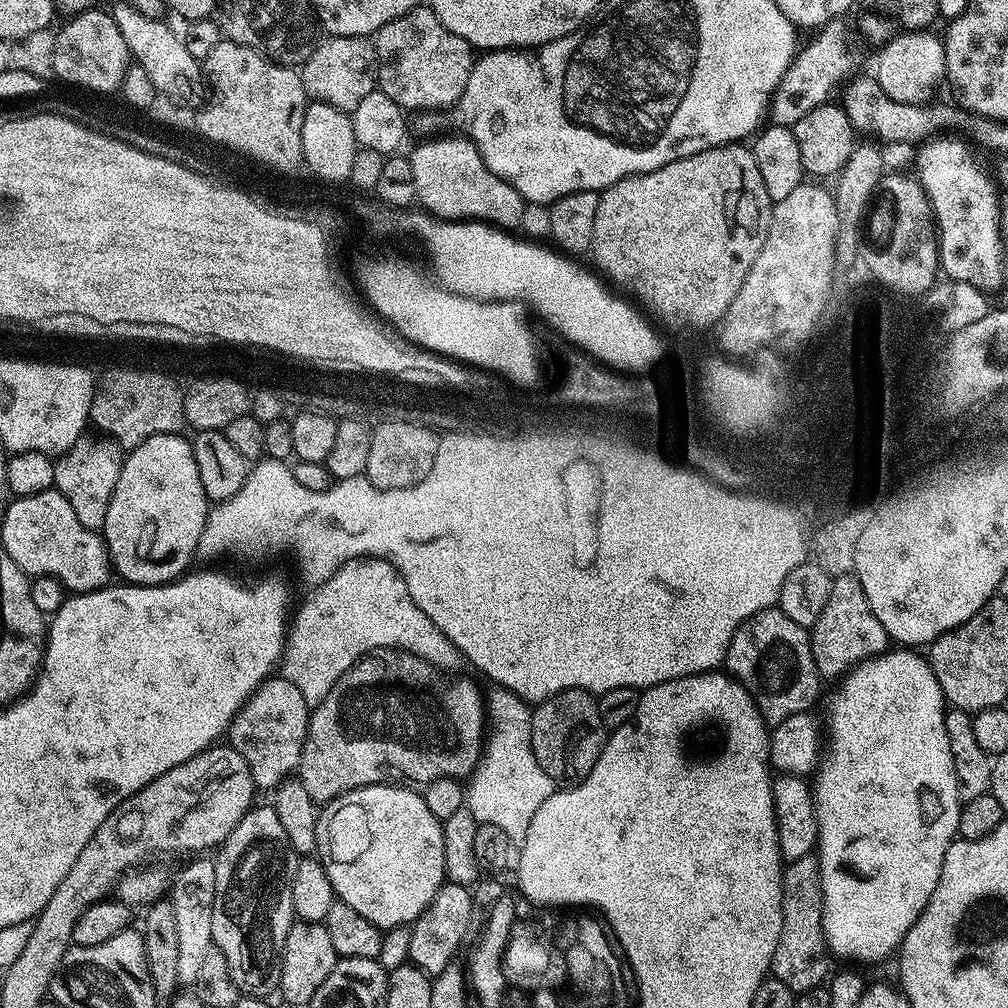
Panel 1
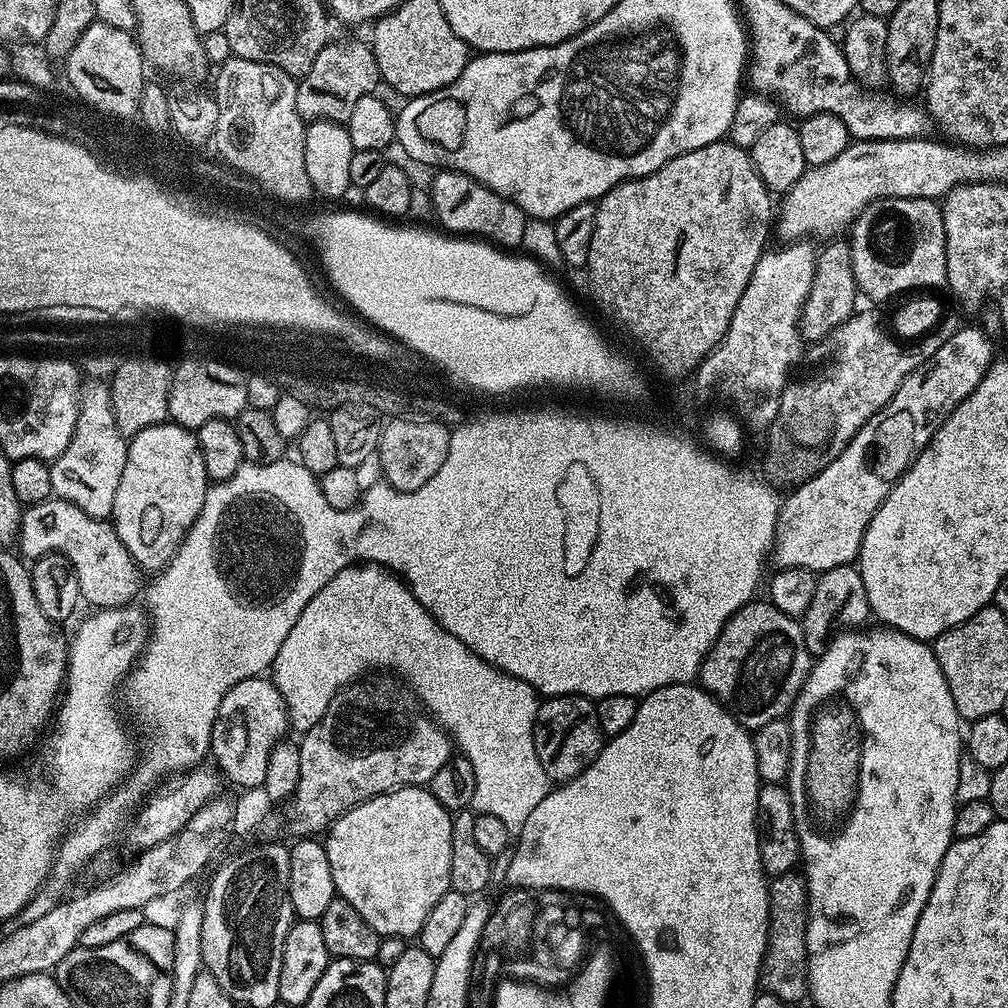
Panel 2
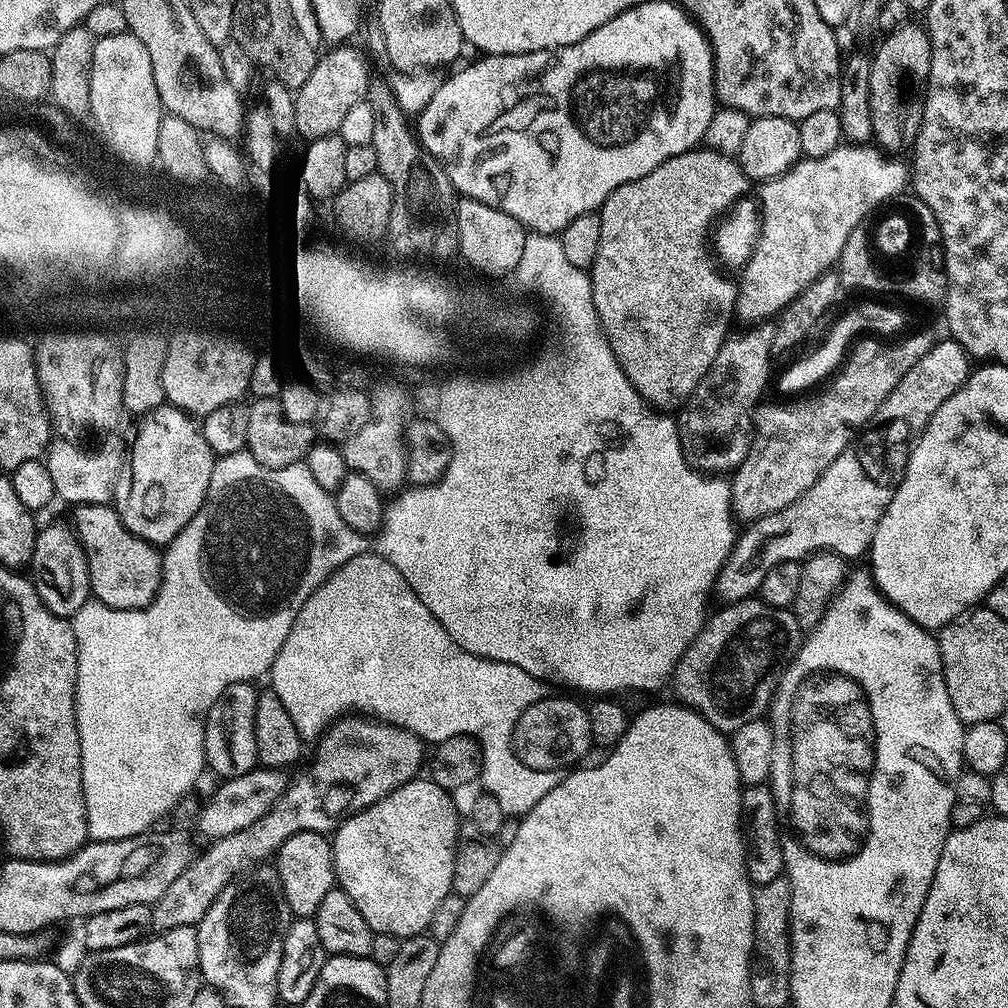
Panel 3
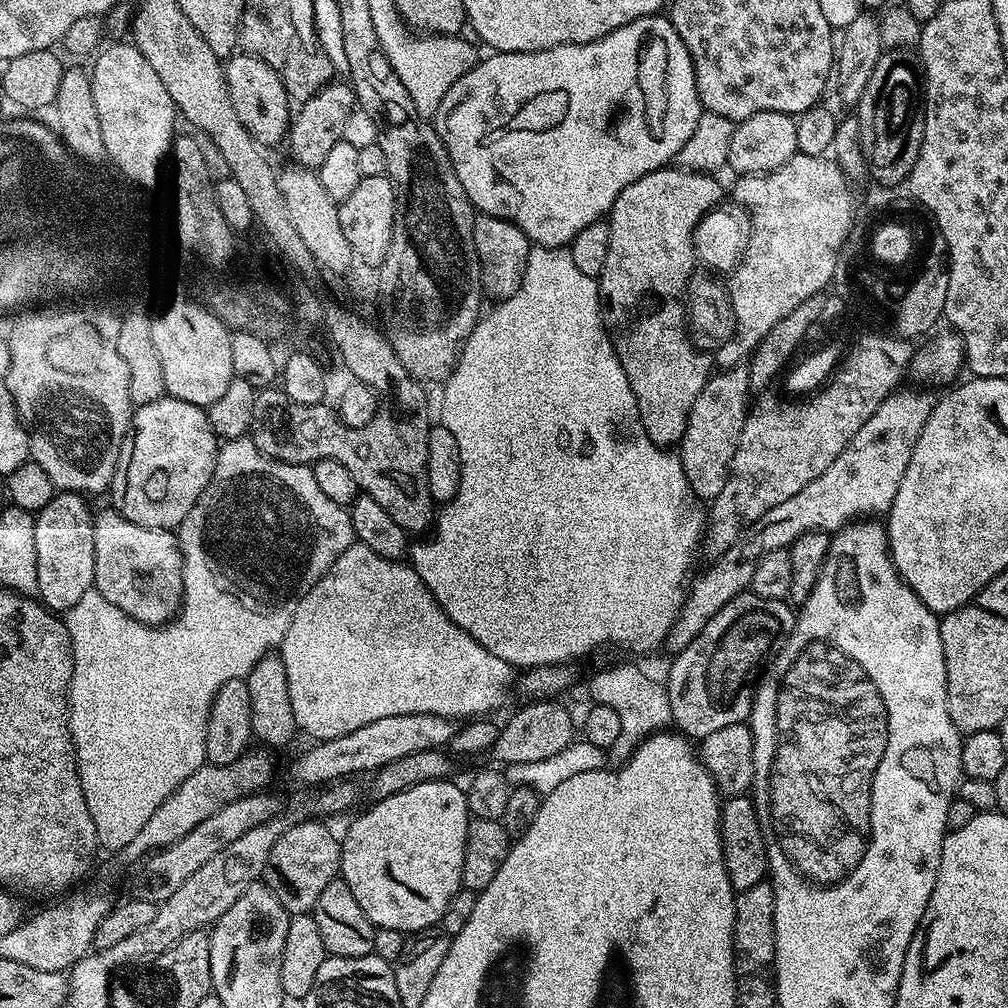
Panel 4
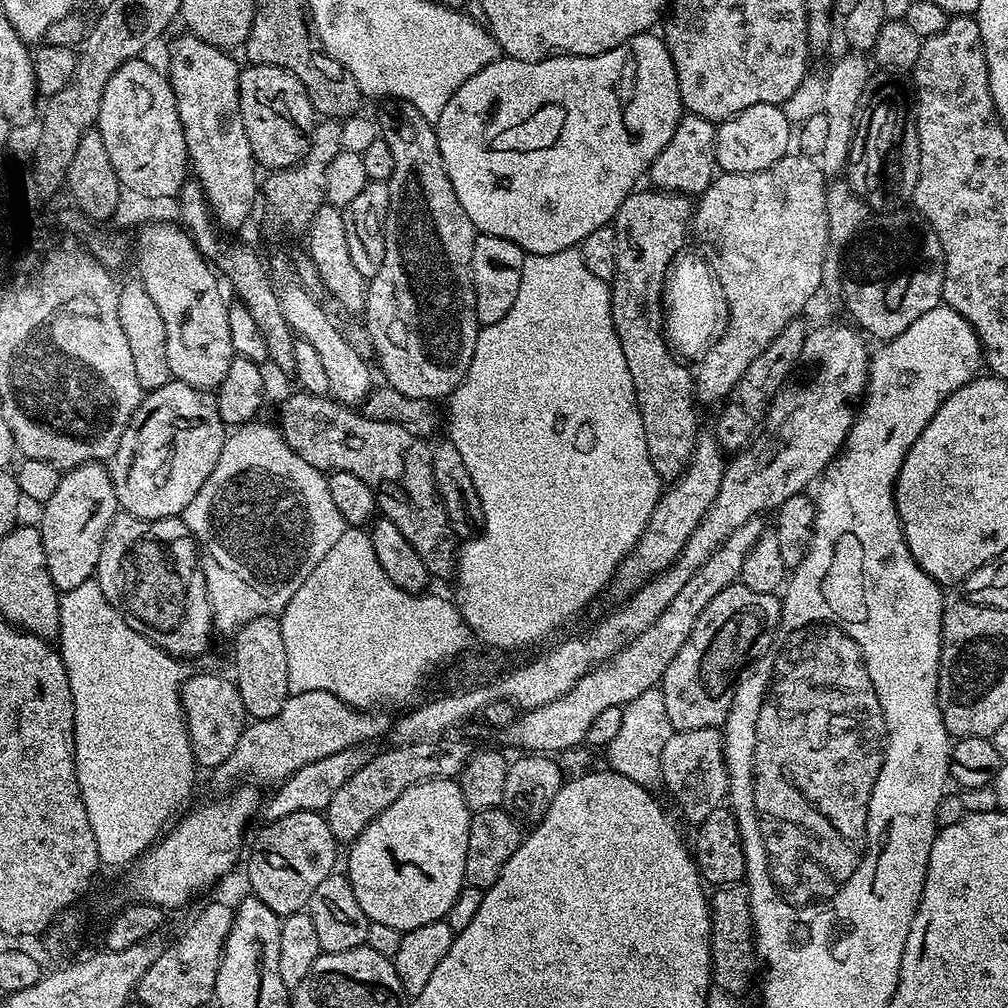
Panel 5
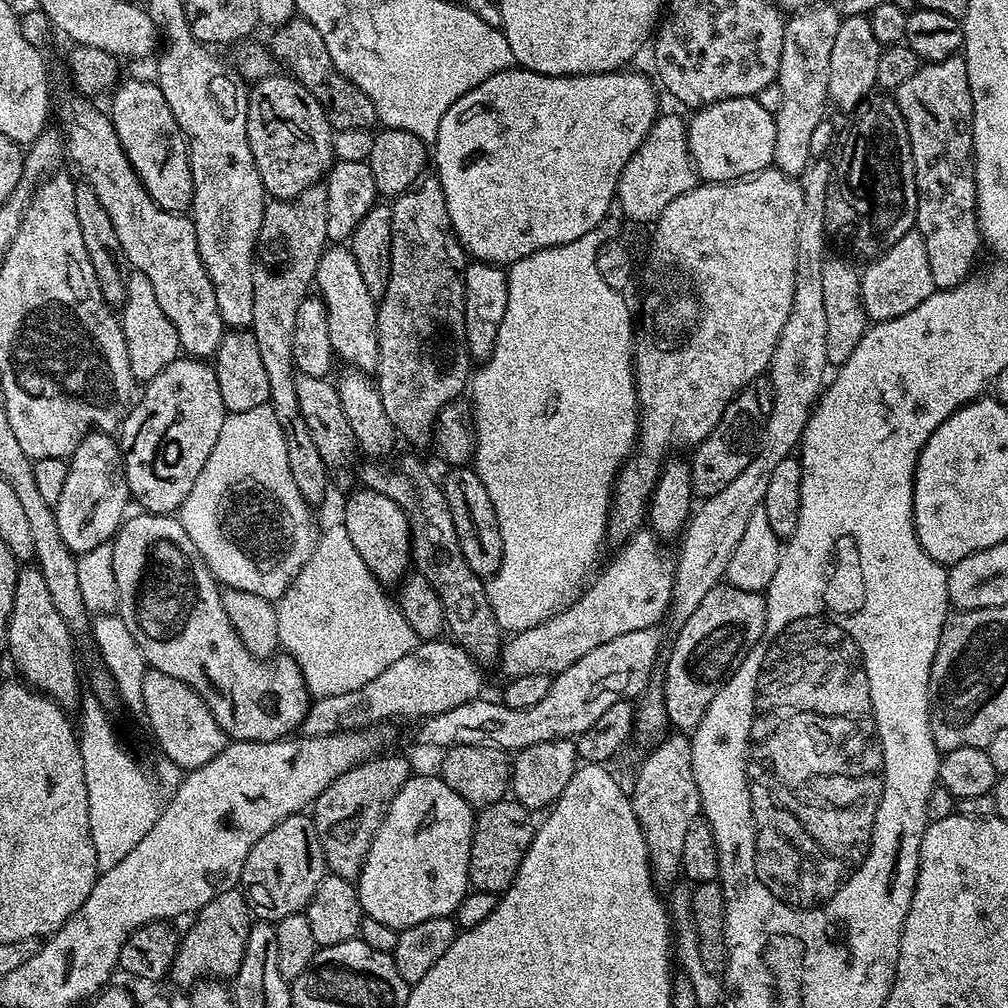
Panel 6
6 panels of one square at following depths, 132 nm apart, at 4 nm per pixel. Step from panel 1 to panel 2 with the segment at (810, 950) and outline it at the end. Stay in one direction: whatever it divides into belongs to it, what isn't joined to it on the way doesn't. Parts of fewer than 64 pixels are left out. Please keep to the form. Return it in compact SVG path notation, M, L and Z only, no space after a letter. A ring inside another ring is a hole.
M793 870L781 876L771 877L768 885L768 949L764 951L764 961L760 963L759 987L774 994L793 1006L809 995L808 947L806 946L806 926L808 925L808 882L803 871Z

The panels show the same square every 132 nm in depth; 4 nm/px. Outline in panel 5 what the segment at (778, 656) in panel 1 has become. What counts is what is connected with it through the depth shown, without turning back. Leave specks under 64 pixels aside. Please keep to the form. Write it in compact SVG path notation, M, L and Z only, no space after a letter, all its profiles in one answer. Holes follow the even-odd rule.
M739 582L710 598L662 681L667 717L675 731L723 725L738 677L772 645L780 625L780 602L779 595L750 590Z

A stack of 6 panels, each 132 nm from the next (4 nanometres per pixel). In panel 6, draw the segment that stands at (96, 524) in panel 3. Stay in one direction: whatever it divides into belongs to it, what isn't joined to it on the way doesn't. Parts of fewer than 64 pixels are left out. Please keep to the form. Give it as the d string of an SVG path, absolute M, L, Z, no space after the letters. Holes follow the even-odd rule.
M172 514L139 515L129 515L123 521L115 532L111 546L113 548L114 579L117 583L116 608L118 609L118 615L122 622L126 622L126 630L130 630L130 634L136 639L136 645L140 648L140 653L143 654L147 667L162 670L162 674L170 674L170 678L178 678L178 682L186 682L186 686L193 688L206 702L210 714L214 714L218 726L222 726L222 730L228 735L229 741L282 740L291 737L294 732L292 727L295 724L297 727L297 725L304 721L310 703L310 693L306 682L302 678L298 662L294 662L294 658L287 654L273 654L267 659L260 659L252 654L243 645L242 639L239 638L234 630L234 626L230 624L230 620L227 618L226 611L223 610L222 602L220 601L221 589L218 587L218 581L208 571L208 567L204 565L204 560L198 554L194 542L190 542L190 534L186 534L186 530L181 526L179 519Z

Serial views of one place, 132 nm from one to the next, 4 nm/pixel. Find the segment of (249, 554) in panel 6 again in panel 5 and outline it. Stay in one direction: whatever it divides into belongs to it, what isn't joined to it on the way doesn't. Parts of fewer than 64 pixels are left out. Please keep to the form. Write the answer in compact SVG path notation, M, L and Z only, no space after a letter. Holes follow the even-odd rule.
M253 422L237 427L233 431L236 433L233 436L231 433L225 439L222 454L218 454L218 466L214 466L214 470L210 470L210 478L206 478L202 490L198 490L198 494L194 494L194 502L190 502L190 506L186 506L186 510L182 514L184 525L192 532L192 539L195 540L197 549L202 553L208 604L212 608L212 623L217 633L235 634L244 624L259 616L279 617L280 613L284 611L284 607L290 602L290 598L294 598L298 586L302 586L302 582L306 582L306 578L310 578L310 570L314 570L314 566L318 566L318 562L322 562L322 558L326 558L326 554L333 548L334 542L338 542L338 538L342 538L346 527L338 506L334 506L334 498L330 498L328 476L319 468L310 466L310 462L306 462L306 458L298 458L298 454L294 454L294 450L290 450L284 437L273 425L271 428L268 424L260 423Z

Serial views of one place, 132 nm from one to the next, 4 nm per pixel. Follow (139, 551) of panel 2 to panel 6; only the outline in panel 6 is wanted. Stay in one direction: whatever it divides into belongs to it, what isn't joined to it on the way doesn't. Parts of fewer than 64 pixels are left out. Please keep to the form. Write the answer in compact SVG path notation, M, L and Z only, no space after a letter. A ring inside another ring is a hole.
M178 358L143 388L140 401L138 396L118 429L128 491L145 513L172 514L190 494L194 478L218 440L226 415L222 390L218 390L215 367L204 358Z

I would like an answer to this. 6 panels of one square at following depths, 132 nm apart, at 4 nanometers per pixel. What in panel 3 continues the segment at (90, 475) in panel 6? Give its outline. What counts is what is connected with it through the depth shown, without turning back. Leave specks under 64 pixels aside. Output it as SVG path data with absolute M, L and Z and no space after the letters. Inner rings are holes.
M48 526L37 531L30 568L31 571L34 570L32 581L36 586L36 593L47 609L56 616L69 619L88 602L91 595L88 563L84 549L69 527Z

